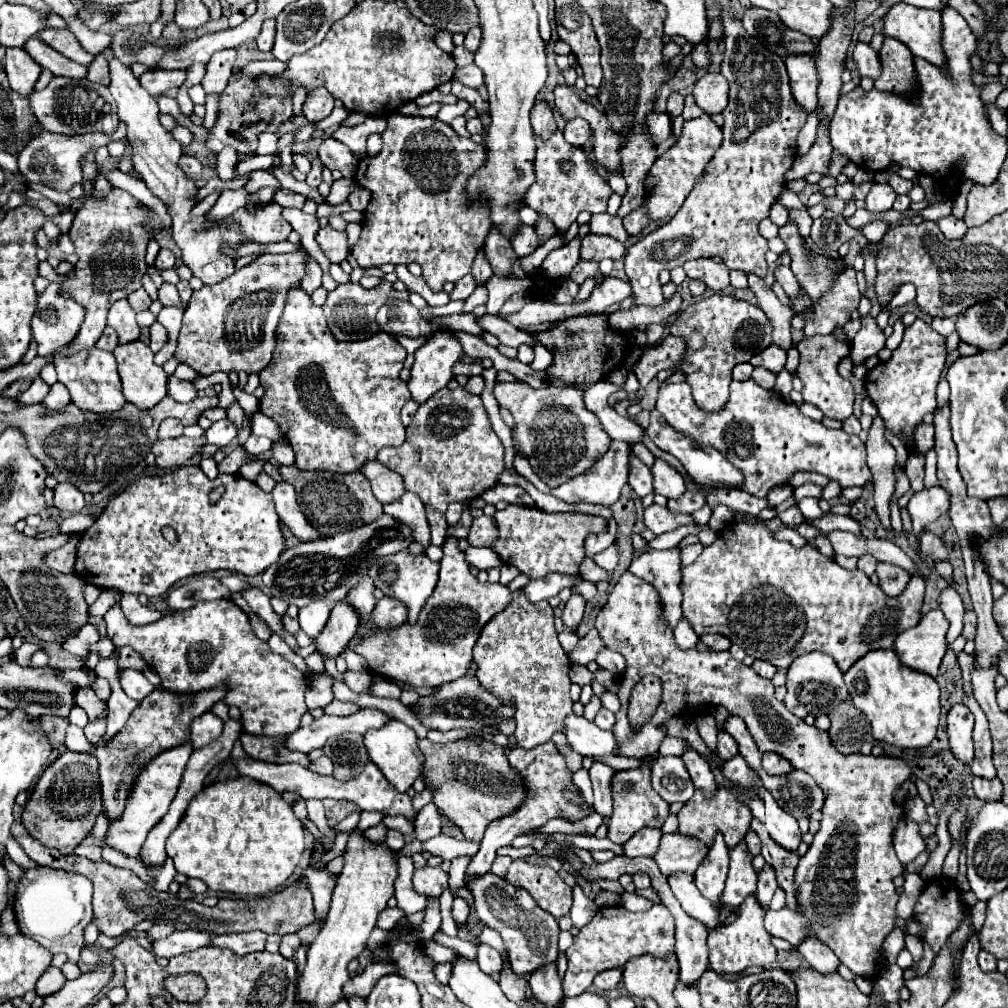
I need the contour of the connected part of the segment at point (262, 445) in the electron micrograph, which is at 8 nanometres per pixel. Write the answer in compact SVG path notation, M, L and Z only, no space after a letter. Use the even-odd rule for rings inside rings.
M250 436L250 438L248 438L248 448L244 448L244 450L246 450L248 454L258 456L258 454L268 452L270 446L272 446L272 440L268 440L268 438L260 438L260 436Z

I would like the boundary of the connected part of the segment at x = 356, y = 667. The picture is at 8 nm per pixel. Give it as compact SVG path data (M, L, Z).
M348 650L348 652L344 652L344 658L346 658L346 664L348 664L348 670L352 670L352 672L364 672L364 670L368 670L368 662L360 654Z

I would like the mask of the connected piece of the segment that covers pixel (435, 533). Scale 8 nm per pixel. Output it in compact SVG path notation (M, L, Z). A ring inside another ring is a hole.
M426 508L426 516L430 522L430 530L432 530L432 544L440 546L440 542L444 542L444 534L446 534L446 518L442 514L432 514L432 510Z

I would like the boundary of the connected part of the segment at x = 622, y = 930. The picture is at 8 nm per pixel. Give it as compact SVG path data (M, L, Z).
M620 904L612 908L600 908L592 922L588 922L588 926L584 926L578 932L574 944L566 950L568 970L562 980L564 994L578 996L586 992L596 974L610 968L622 968L634 956L652 954L656 958L666 960L670 954L674 954L674 930L676 930L674 918L662 904L654 904L648 912L640 914L628 912Z

